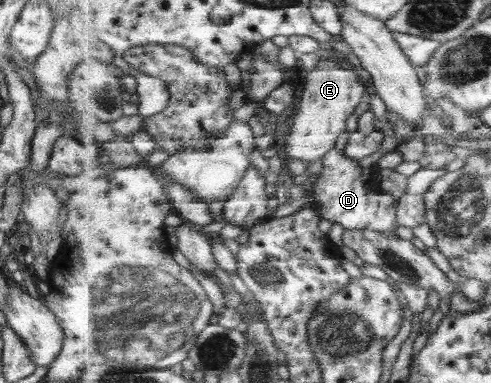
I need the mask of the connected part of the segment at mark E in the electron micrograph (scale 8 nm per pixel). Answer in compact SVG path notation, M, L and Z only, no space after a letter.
M320 58L315 68L308 72L301 98L297 105L290 132L286 135L285 159L300 159L304 163L320 161L334 149L338 137L346 133L346 119L365 100L365 86L356 71L346 70L338 61Z

